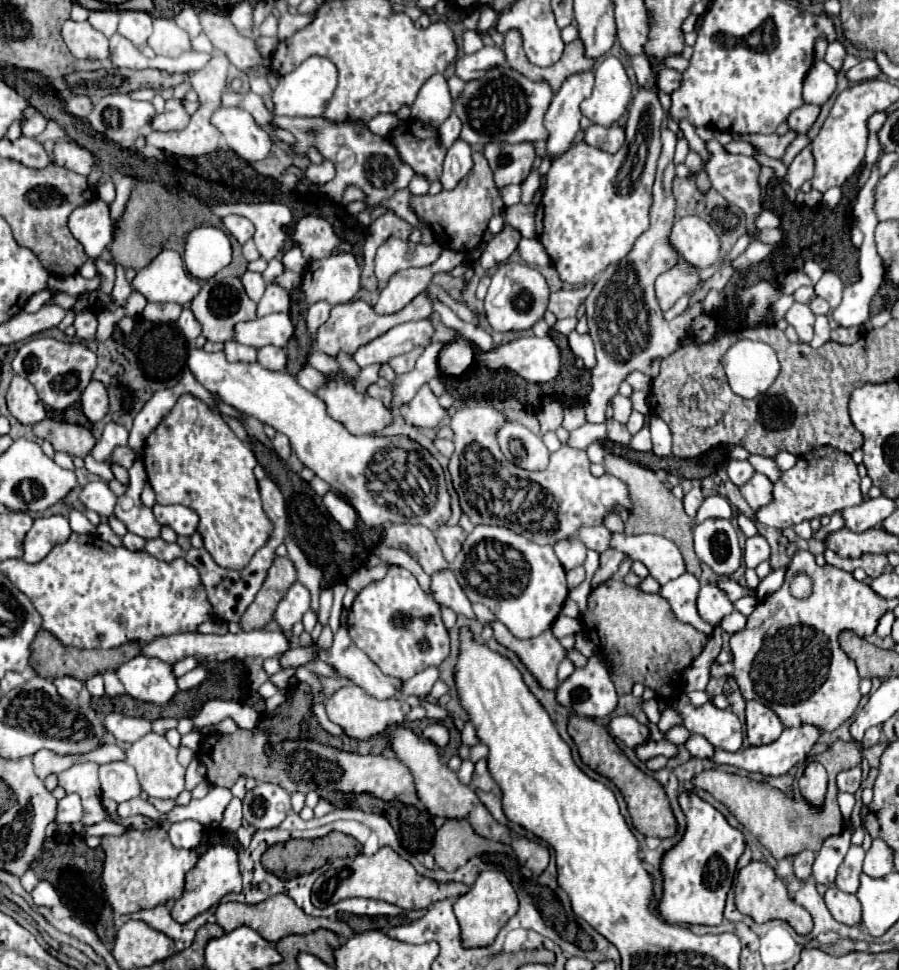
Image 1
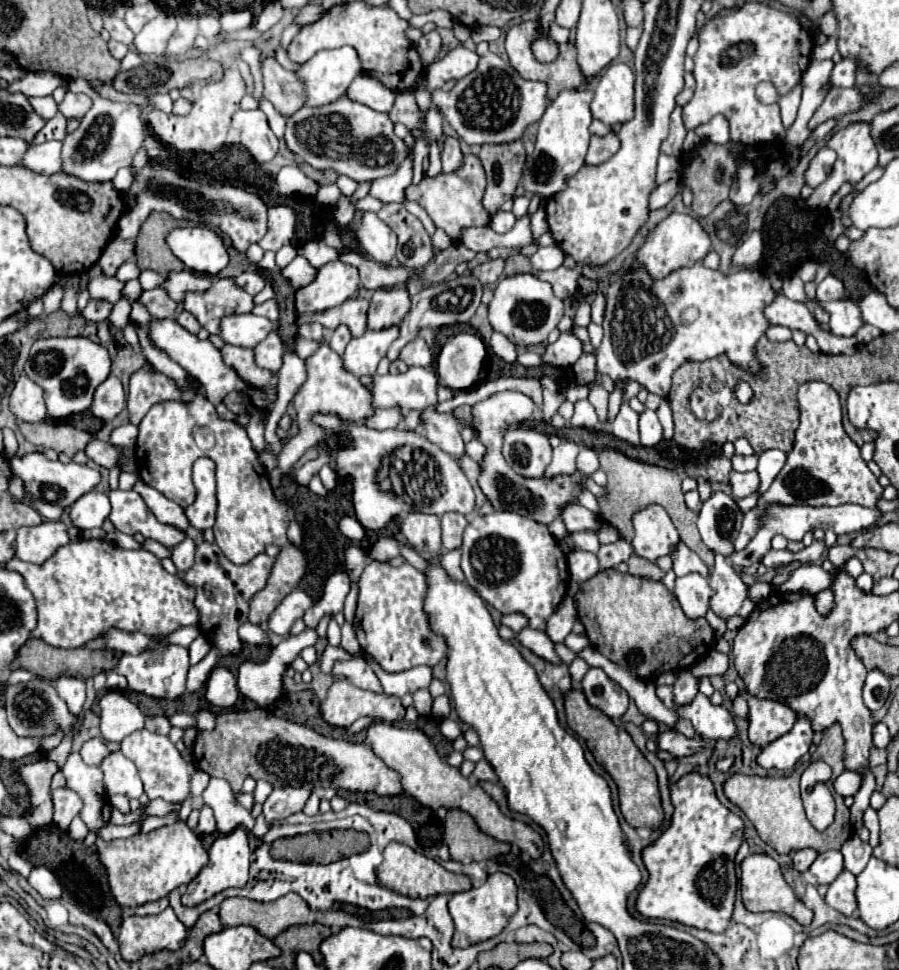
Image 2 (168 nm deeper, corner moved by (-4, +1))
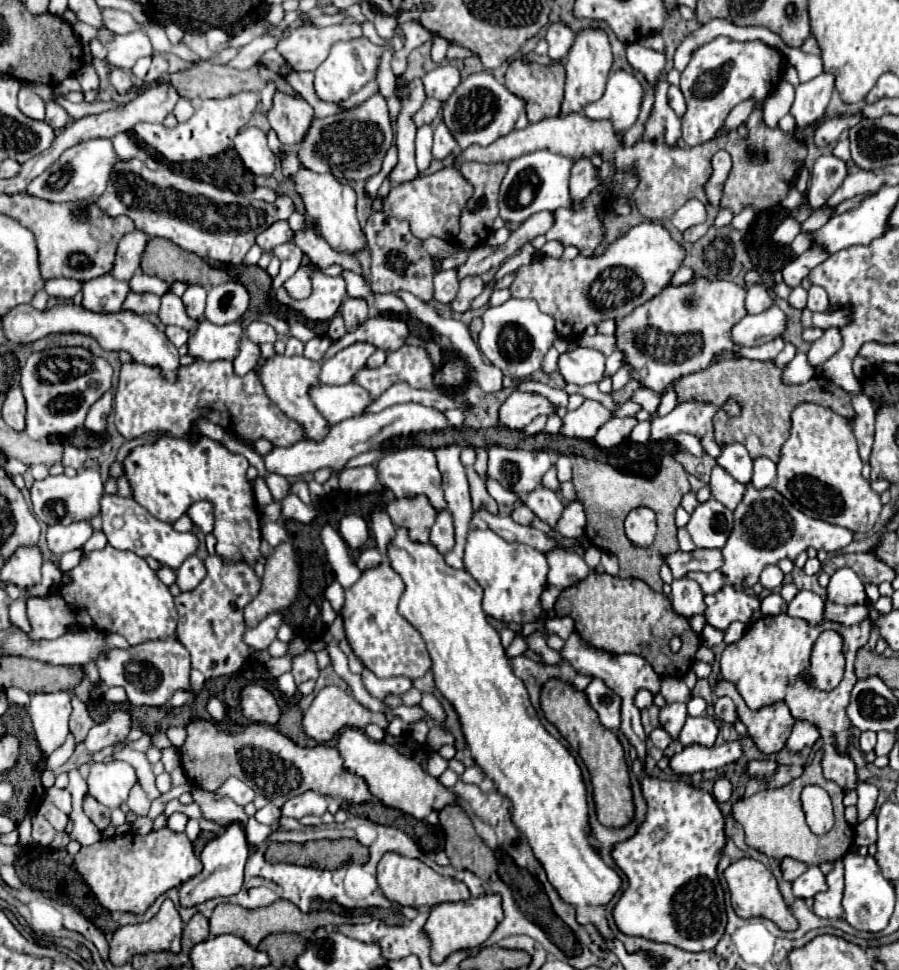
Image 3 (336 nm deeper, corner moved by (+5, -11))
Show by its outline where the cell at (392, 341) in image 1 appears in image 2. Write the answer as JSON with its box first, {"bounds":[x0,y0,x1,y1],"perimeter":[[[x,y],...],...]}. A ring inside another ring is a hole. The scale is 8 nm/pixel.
{"bounds":[343,327,399,377],"perimeter":[[[399,327],[383,331],[365,331],[361,337],[353,337],[343,353],[343,367],[361,377],[377,371],[379,359],[387,353],[389,345],[399,337]]]}

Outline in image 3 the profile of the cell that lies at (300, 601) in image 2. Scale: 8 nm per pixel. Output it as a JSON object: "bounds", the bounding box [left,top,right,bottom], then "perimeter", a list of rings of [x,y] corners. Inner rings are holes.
{"bounds":[244,613,284,649],"perimeter":[[[272,613],[268,615],[264,621],[260,621],[256,627],[246,629],[244,633],[244,641],[248,643],[248,647],[252,649],[266,649],[278,633],[278,627],[284,623],[284,617],[280,613]]]}

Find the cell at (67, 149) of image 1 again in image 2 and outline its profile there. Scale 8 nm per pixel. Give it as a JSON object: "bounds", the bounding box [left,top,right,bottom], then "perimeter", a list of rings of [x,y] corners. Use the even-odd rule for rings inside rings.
{"bounds":[19,141,61,175],"perimeter":[[[47,141],[43,145],[31,145],[29,151],[25,151],[19,165],[41,175],[59,173],[61,171],[61,143]]]}

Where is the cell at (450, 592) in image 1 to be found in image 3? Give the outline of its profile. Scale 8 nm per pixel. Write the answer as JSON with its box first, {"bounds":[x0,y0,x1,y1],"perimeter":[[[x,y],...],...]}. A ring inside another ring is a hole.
{"bounds":[434,445,474,569],"perimeter":[[[458,445],[440,447],[434,453],[436,453],[438,469],[442,473],[446,503],[454,517],[454,527],[456,527],[456,545],[448,555],[444,555],[444,559],[450,567],[462,569],[464,567],[462,555],[464,555],[468,523],[470,523],[470,517],[474,511],[472,503],[470,503],[470,493],[468,493],[466,471],[464,471],[464,465],[460,463],[460,447]]]}

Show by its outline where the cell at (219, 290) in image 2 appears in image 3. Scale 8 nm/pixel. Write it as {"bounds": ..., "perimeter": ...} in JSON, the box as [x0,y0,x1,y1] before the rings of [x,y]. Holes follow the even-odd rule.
{"bounds":[158,293,202,333],"perimeter":[[[164,293],[162,295],[162,307],[160,307],[158,317],[162,319],[164,325],[178,325],[178,327],[184,327],[188,333],[194,333],[198,329],[200,321],[202,321],[202,317],[192,319],[186,313],[180,297],[176,297],[174,293]]]}

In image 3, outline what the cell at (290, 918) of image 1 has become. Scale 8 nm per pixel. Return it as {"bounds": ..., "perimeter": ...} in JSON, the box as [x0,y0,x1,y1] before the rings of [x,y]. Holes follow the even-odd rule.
{"bounds":[210,901,372,947],"perimeter":[[[276,901],[268,907],[260,907],[260,909],[244,909],[240,905],[230,905],[230,903],[220,903],[214,911],[212,911],[212,917],[210,917],[210,935],[224,935],[224,933],[230,933],[230,935],[236,935],[236,937],[242,937],[246,943],[250,943],[252,947],[258,947],[260,941],[268,935],[274,935],[274,933],[304,933],[304,931],[310,931],[310,929],[318,929],[318,927],[340,927],[344,923],[350,923],[350,925],[360,925],[360,923],[368,923],[372,917],[370,915],[356,915],[356,917],[344,917],[344,915],[334,915],[330,911],[320,911],[320,913],[302,913],[294,903],[288,903],[288,901]]]}

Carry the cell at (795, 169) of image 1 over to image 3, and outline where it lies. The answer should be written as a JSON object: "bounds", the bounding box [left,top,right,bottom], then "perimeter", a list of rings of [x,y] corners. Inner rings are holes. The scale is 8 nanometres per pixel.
{"bounds":[806,153,846,209],"perimeter":[[[830,153],[818,157],[806,193],[810,207],[812,209],[822,207],[828,201],[828,197],[842,185],[844,179],[846,179],[846,163],[842,159],[836,159]]]}

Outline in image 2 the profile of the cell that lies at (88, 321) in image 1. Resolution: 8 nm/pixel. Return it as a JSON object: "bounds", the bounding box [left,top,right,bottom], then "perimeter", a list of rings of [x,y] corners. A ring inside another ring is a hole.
{"bounds":[83,299,113,323],"perimeter":[[[89,299],[87,307],[83,309],[83,315],[85,315],[87,321],[93,321],[93,323],[95,323],[95,321],[103,321],[103,319],[107,319],[109,313],[111,313],[111,309],[113,309],[113,303],[109,303],[109,301]]]}

